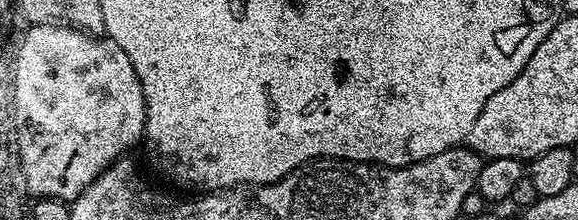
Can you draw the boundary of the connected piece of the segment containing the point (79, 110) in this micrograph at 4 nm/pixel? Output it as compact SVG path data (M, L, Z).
M61 23L31 25L25 30L18 64L18 118L30 130L26 149L22 149L22 157L26 157L27 194L35 198L53 195L70 203L108 165L129 154L126 152L136 141L143 140L146 132L144 91L140 79L136 79L136 67L128 63L128 55L124 55L114 41Z

